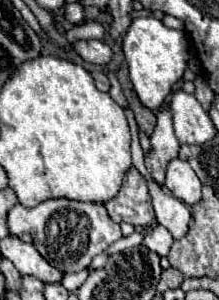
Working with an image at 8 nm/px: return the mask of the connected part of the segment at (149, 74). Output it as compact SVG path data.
M142 16L134 18L124 40L122 40L122 50L130 68L130 80L134 84L134 90L140 98L140 102L156 110L166 96L170 94L170 88L174 82L178 82L188 66L188 54L190 54L190 42L184 30L172 30L164 26L162 20L152 18L152 16Z

